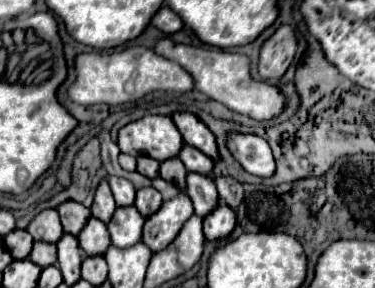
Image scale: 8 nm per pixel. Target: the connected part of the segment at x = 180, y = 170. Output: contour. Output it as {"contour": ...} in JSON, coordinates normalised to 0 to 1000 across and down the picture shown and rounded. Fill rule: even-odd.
{"contour":[[[451,552],[445,566],[429,566],[424,608],[445,635],[467,642],[477,656],[477,670],[493,670],[493,615],[499,615],[499,594],[493,594],[493,573],[483,566],[483,552]]]}

